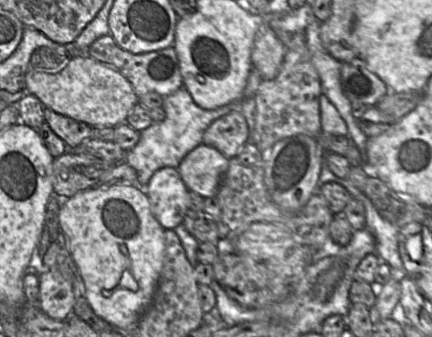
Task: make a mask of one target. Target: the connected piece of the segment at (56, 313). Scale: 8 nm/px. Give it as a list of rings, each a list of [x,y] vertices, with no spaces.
[[[46,270],[39,274],[40,309],[50,318],[65,321],[73,314],[76,293],[72,283],[60,273]]]

